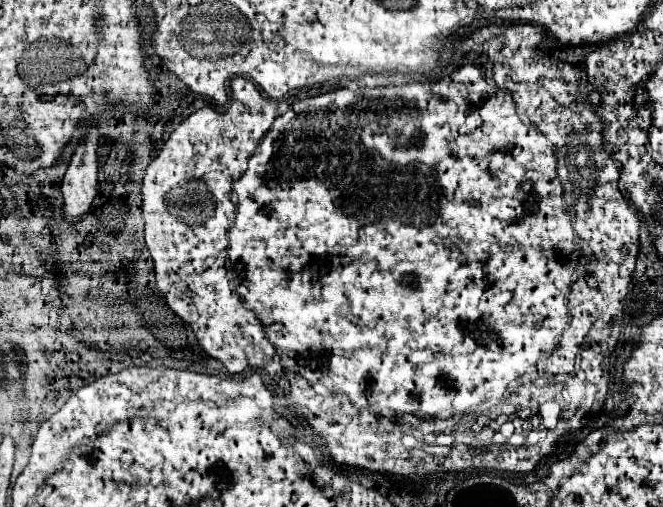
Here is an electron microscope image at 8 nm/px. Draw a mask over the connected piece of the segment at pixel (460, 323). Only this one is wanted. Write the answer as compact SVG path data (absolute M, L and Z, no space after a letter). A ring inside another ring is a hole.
M488 25L488 27L484 27L484 29L480 29L480 31L476 31L476 33L474 33L474 35L472 35L472 37L468 37L468 39L466 39L466 41L464 41L464 43L460 43L460 45L458 45L458 49L456 49L456 51L458 51L458 55L466 55L466 59L468 59L468 57L470 57L470 55L472 55L472 53L474 53L474 59L476 59L476 61L474 61L474 63L476 63L476 65L478 65L478 67L476 67L476 65L472 65L472 63L466 63L466 65L462 65L462 67L460 67L460 69L458 69L458 71L456 71L456 73L452 73L452 75L442 75L442 77L432 77L432 79L429 79L429 78L430 78L430 76L431 76L431 75L432 75L432 73L433 73L433 71L434 71L434 70L435 70L435 69L436 69L436 68L438 68L438 65L439 65L439 63L438 63L438 61L437 61L437 62L435 62L435 61L434 61L434 59L432 59L432 61L431 61L431 62L430 62L430 64L429 64L429 65L428 65L428 66L427 66L427 67L428 67L428 70L426 70L426 71L427 71L427 79L426 79L426 72L425 72L425 70L423 70L423 71L422 71L422 70L421 70L421 69L414 69L414 71L411 71L411 72L408 72L408 73L404 73L404 72L403 72L403 71L390 71L390 73L388 73L388 75L387 75L387 73L379 73L379 74L378 74L378 75L376 75L376 77L374 77L374 75L372 75L372 77L362 77L362 79L358 79L358 78L357 78L357 79L353 79L353 80L356 80L356 81L352 81L352 80L351 80L351 79L347 79L347 78L344 78L344 79L341 79L341 80L338 80L338 81L335 81L335 80L334 80L334 81L327 81L327 82L324 82L324 83L321 83L321 84L315 84L315 85L314 85L314 86L312 86L312 87L310 87L310 88L302 88L302 89L297 89L297 90L293 90L293 91L291 91L291 92L289 92L289 93L288 93L288 94L286 94L286 96L285 96L285 97L283 97L283 98L282 98L282 99L279 99L279 100L276 100L276 99L270 99L270 97L268 97L268 96L267 96L267 95L266 95L266 93L264 93L264 91L262 91L262 93L260 93L260 91L258 91L258 89L256 89L256 85L254 85L254 83L252 83L252 81L248 81L248 79L244 79L244 77L234 77L234 79L232 79L232 97L230 97L230 103L228 103L228 105L224 105L224 107L220 107L220 109L218 109L218 107L214 107L214 109L206 109L206 107L202 107L202 109L198 109L198 111L196 111L196 113L192 113L192 115L190 115L190 117L188 117L188 119L184 119L184 121L182 121L182 123L180 123L180 125L178 125L178 127L176 127L176 129L174 129L174 133L172 133L172 135L170 135L170 137L168 137L168 141L166 141L166 143L164 143L164 147L162 147L162 151L160 151L160 155L158 155L158 157L156 157L156 159L154 159L154 161L152 161L152 163L150 163L150 165L152 165L152 167L150 167L150 165L148 165L148 169L146 169L146 175L144 175L144 183L142 183L142 215L144 215L144 223L146 223L146 231L144 231L144 233L146 233L146 247L148 247L148 251L150 251L150 255L152 255L152 259L154 259L154 273L156 273L156 275L154 275L154 277L156 277L156 285L158 285L158 289L160 289L160 293L162 293L162 295L164 295L164 299L166 299L166 303L168 303L168 307L170 307L170 309L172 309L172 311L174 311L174 313L176 313L176 315L178 315L178 317L182 317L182 319L184 319L184 321L186 321L186 323L188 323L188 325L190 325L190 327L192 327L192 331L194 331L194 335L196 335L196 339L198 339L198 341L200 341L200 345L202 345L202 349L204 349L204 351L206 351L206 355L210 355L210 357L214 357L214 359L218 359L218 361L220 361L220 363L222 363L222 365L224 365L224 367L226 367L226 369L228 369L228 373L242 373L242 371L244 371L244 369L248 369L248 367L260 367L260 369L268 369L268 373L278 373L278 375L274 375L274 377L276 377L276 383L278 383L278 385L280 385L280 387L282 387L282 391L284 391L284 393L286 393L286 397L288 397L288 405L290 405L290 407L292 407L292 409L294 409L294 411L296 411L296 413L298 413L298 415L300 415L300 417L304 417L304 419L306 419L306 421L308 421L308 423L310 423L310 425L312 425L312 429L314 429L314 431L318 431L318 433L320 433L320 435L322 435L322 437L324 437L324 439L326 439L326 443L328 443L328 447L330 447L330 453L332 453L332 457L334 457L334 461L336 461L336 463L342 463L342 465L352 465L352 467L358 467L358 469L364 469L364 471L372 471L372 473L390 473L390 475L400 475L400 477L404 477L404 479L408 479L408 481L414 481L414 483L422 483L422 481L428 481L428 479L430 479L430 475L434 475L434 473L440 473L440 471L442 471L442 473L446 473L446 471L464 471L464 469L466 469L466 453L462 453L462 455L464 455L464 457L462 457L462 455L460 455L460 457L452 457L452 453L448 453L448 455L444 455L444 457L442 457L442 465L440 465L440 463L438 463L438 459L436 459L436 463L434 463L434 457L430 457L430 455L426 455L426 453L424 453L424 451L422 451L422 449L420 449L420 447L404 447L404 445L402 445L402 441L400 441L400 437L402 437L402 435L404 435L404 431L400 431L400 425L404 425L404 424L432 424L432 431L433 431L433 430L434 430L434 431L435 431L435 430L436 430L436 429L441 429L441 430L442 430L442 432L445 432L445 433L447 433L447 434L450 434L450 433L452 433L452 422L454 422L454 424L455 424L455 425L457 425L457 420L458 420L458 418L457 418L457 414L454 414L454 413L460 413L460 415L464 415L464 413L474 413L474 411L480 411L480 409L488 409L488 407L494 407L494 405L496 405L496 403L500 403L500 401L504 401L504 397L506 397L506 389L508 389L508 385L510 385L510 383L512 383L512 381L516 381L516 379L520 379L520 377L522 377L522 375L524 375L524 373L526 373L526 371L528 371L528 369L530 369L530 367L532 367L532 365L536 365L536 363L538 363L538 361L539 361L539 365L536 365L536 367L532 367L532 371L530 371L530 373L526 373L526 375L524 375L524 377L522 377L522 379L524 379L524 381L518 381L518 383L514 383L514 385L510 385L510 389L508 389L508 393L510 393L510 395L514 395L514 393L518 393L518 387L520 387L520 383L528 383L528 379L530 379L530 383L534 383L534 379L536 379L536 381L538 381L538 385L536 385L536 387L542 387L542 389L544 389L544 387L554 387L554 385L556 385L556 387L562 387L562 385L568 385L568 383L570 383L570 381L572 381L572 385L574 385L574 373L572 373L572 371L574 371L574 369L562 369L562 363L578 363L578 365L576 365L576 371L584 371L584 387L598 387L598 397L602 397L602 393L606 393L606 389L608 389L608 371L604 371L604 369L602 369L602 367L600 367L600 363L598 363L598 365L596 365L596 367L590 367L590 363L586 363L586 361L584 361L584 359L582 359L582 351L584 351L584 349L586 349L586 347L588 347L588 343L590 343L590 341L592 341L592 339L594 339L594 337L596 337L596 335L592 335L592 333L594 333L594 329L596 329L596 331L598 331L598 327L610 327L610 329L612 329L612 333L608 333L608 335L606 335L606 339L604 339L604 341L606 341L606 343L608 343L608 347L602 347L602 355L606 355L606 357L608 357L608 355L612 355L612 351L614 351L614 347L616 347L616 341L618 341L618 329L620 329L620 325L622 325L622 319L624 319L624 305L626 305L626 295L628 295L628 285L630 285L630 281L632 281L632 277L634 277L634 269L636 269L636 259L638 259L638 251L640 251L640 241L638 241L638 235L640 235L640 223L642 223L642 221L640 221L640 215L638 215L638 213L636 213L636 209L634 209L634 207L630 207L630 205L628 205L628 203L626 203L626 201L624 201L624 195L622 195L622 193L620 193L620 187L618 187L618 181L620 181L620 173L622 173L622 167L620 167L620 163L618 163L618 161L614 161L614 159L612 159L612 155L610 155L610 153L608 153L608 149L606 149L606 143L604 143L604 121L602 121L602 117L598 117L598 115L596 115L596 113L592 113L592 109L594 109L594 107L600 107L600 103L602 103L602 95L600 95L600 91L596 91L596 87L594 87L594 85L592 85L592 83L588 83L588 77L586 77L586 73L584 73L584 71L582 71L582 69L578 69L578 67L572 67L572 65L568 65L568 63L564 63L564 61L558 61L558 59L552 59L552 57L548 57L548 55L538 55L538 51L541 51L541 50L542 50L542 49L543 49L543 45L544 45L544 42L545 42L545 35L544 35L544 32L543 32L543 30L542 30L542 28L540 28L540 27L532 27L532 25L516 25L516 27L502 27L502 25L500 25L500 27L498 27L498 25ZM302 90L303 90L303 92L304 92L304 93L305 93L305 94L306 94L306 95L305 95L305 96L309 96L309 95L310 95L310 96L316 96L316 95L318 95L318 97L306 97L306 99L302 99L302 98L301 98L301 91L302 91ZM544 135L546 135L546 137L550 137L550 141L552 141L552 143L564 143L564 145L566 145L566 141L570 141L570 153L562 153L562 157L558 157L558 149L554 149L554 145L550 145L550 141L548 141L548 139L546 139L546 137L544 137ZM198 209L202 209L202 225L198 225L198 229L194 229L194 227L192 227L192 225L186 225L186 221L178 221L178 217L194 217L194 213L198 213ZM569 335L578 335L578 337L586 337L586 335L588 335L588 339L586 339L586 343L584 343L584 345L582 345L582 339L569 339ZM554 349L556 349L556 353L558 353L558 357L556 357L556 359L558 359L558 361L556 361L556 363L560 363L560 365L556 365L556 363L550 363L550 361L545 361L545 360L546 360L546 359L548 359L548 358L549 358L549 357L550 357L550 356L551 356L551 355L552 355L552 352L553 352L553 351L554 351ZM552 365L556 365L556 367L558 367L558 369L562 369L562 373L554 373L554 375L552 375L552 373L550 373L550 369L552 369ZM298 373L302 373L302 375L304 375L304 373L306 373L306 375L304 375L304 377L306 377L306 379L318 379L318 383L322 383L322 385L324 385L324 387L326 387L326 389L324 389L324 387L322 387L322 385L318 385L318 383L316 383L316 385L314 385L314 383L310 383L310 381L306 381L306 379L304 379L304 377L298 377ZM358 393L362 393L362 407L366 407L366 409L354 409L354 397L356 397L356 395L358 395Z

